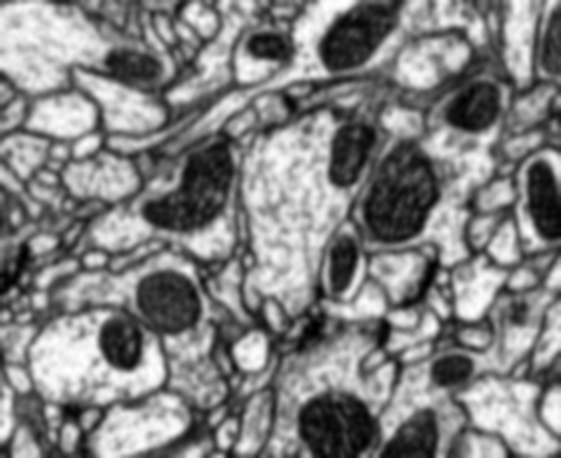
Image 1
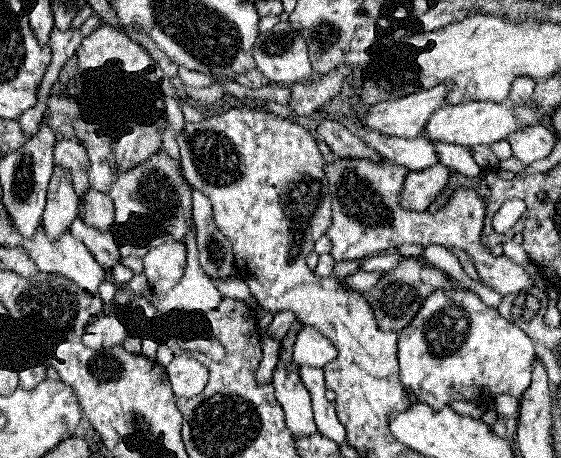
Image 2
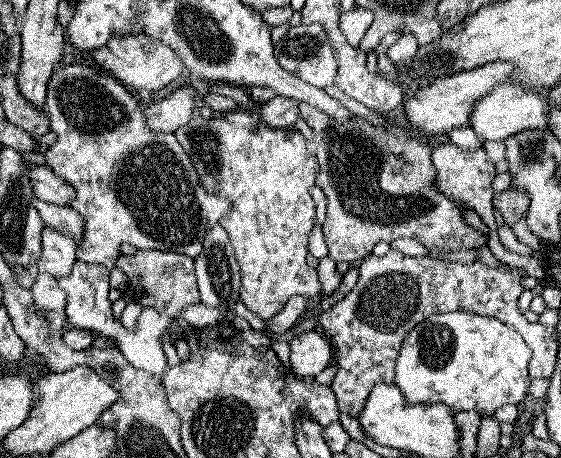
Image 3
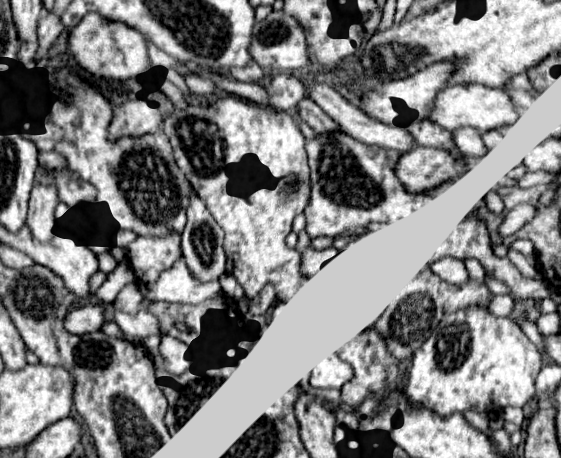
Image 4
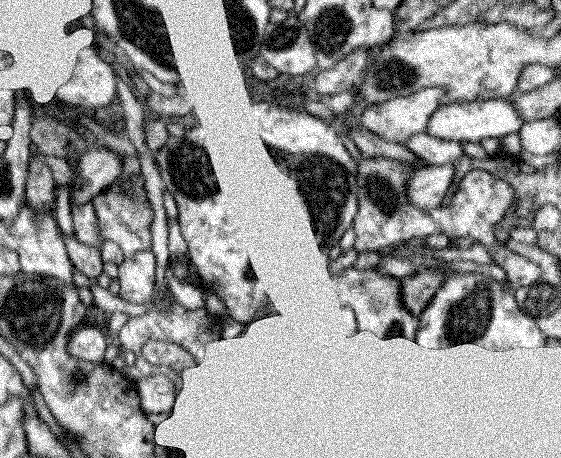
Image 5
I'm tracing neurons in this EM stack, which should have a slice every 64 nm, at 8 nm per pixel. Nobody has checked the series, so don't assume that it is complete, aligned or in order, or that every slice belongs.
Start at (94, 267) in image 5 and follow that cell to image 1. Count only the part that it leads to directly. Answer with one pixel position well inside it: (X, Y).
(480, 229)

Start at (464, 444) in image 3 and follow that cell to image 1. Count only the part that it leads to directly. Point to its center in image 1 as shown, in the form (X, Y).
(87, 420)

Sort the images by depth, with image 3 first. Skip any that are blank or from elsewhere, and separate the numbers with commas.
3, 1, 4, 2, 5

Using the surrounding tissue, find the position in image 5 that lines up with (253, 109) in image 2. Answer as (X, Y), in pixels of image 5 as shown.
(273, 101)

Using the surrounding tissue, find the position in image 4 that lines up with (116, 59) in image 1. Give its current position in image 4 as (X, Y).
(430, 44)

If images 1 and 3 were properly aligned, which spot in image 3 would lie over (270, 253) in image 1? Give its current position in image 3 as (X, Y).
(290, 253)

